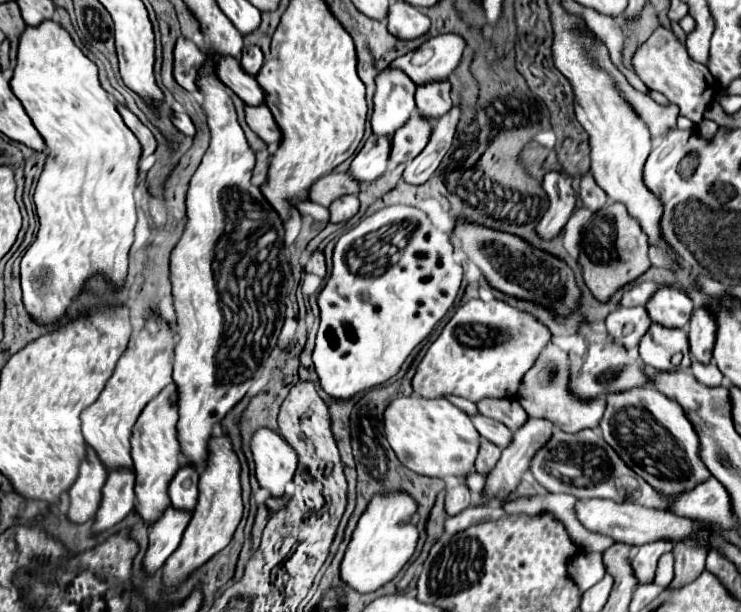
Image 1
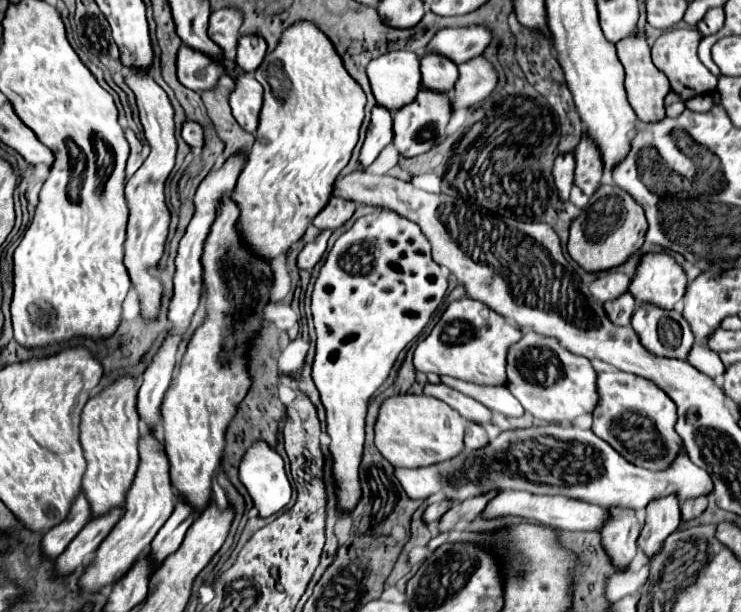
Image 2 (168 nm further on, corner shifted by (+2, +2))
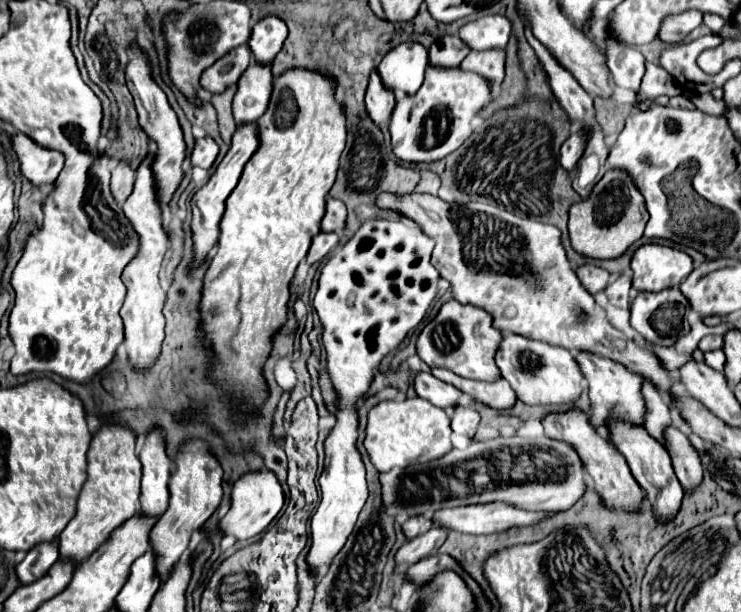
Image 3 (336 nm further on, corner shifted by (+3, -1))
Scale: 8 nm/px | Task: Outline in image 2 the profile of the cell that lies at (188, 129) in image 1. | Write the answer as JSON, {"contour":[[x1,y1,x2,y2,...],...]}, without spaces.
{"contour":[[184,121,184,125,182,125,182,139,190,147,202,147,204,145,202,127,198,123,194,123,194,121]]}

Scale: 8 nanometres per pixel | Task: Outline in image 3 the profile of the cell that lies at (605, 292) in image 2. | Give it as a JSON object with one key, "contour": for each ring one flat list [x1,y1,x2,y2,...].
{"contour":[[583,264,583,266,579,266,577,268,577,276,579,276,581,284,585,286,585,290,589,294,595,294,595,292,603,290,609,284,609,274,603,268,595,266,595,264]]}

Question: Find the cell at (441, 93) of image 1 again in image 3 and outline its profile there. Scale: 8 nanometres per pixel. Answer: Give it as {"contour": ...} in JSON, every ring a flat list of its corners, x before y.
{"contour":[[455,34,453,36,441,36,429,48,429,62,431,64,443,64,447,68,457,68,469,52,471,52,471,48,459,36,455,36]]}

